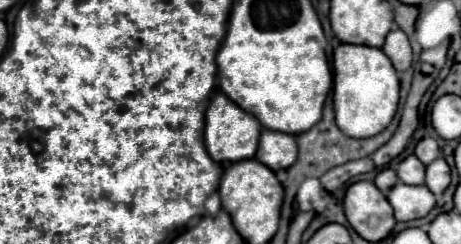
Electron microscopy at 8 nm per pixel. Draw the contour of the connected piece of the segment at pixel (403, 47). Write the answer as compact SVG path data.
M400 28L390 30L382 50L390 58L392 66L398 72L404 72L412 66L412 48L410 48L410 42L408 42L408 36Z

